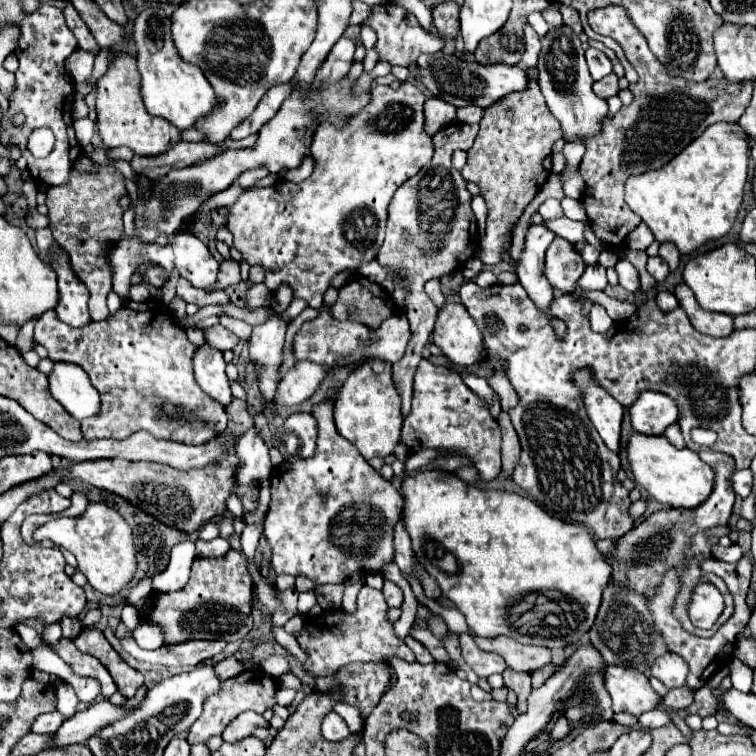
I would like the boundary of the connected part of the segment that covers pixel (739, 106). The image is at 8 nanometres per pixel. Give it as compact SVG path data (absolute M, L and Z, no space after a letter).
M607 6L589 12L589 24L597 34L617 40L639 74L639 80L629 86L633 88L633 102L623 106L615 116L605 118L601 134L585 142L587 152L579 164L579 172L585 180L585 196L581 202L587 210L589 224L607 248L619 250L625 246L625 238L641 224L641 218L637 218L625 202L627 178L643 174L645 170L659 170L689 146L693 138L699 138L713 122L737 122L751 100L753 84L735 86L725 78L687 82L683 78L669 76L621 6Z

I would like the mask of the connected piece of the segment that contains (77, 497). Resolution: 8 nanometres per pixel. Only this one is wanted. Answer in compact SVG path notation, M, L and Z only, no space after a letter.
M75 492L73 496L71 496L71 506L69 506L69 508L67 508L67 510L65 510L61 516L81 516L81 514L87 510L87 506L89 506L89 500L87 500L87 496L85 496L85 494Z

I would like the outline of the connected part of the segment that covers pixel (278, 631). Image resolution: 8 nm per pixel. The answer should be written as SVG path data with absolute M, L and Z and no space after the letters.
M271 624L271 632L273 632L277 644L281 644L283 648L287 648L287 652L291 652L299 661L305 661L307 654L301 650L297 640L295 640L295 636L291 636L289 632L285 632L285 628L275 628L273 624Z

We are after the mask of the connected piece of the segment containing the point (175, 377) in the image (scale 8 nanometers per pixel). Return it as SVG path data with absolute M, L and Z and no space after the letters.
M131 300L115 316L83 328L67 326L53 310L39 318L35 338L47 348L49 358L81 366L101 396L101 414L87 424L81 422L83 438L125 440L137 430L147 430L157 438L205 444L225 430L227 412L195 382L193 354L197 346L189 342L185 330L169 324L169 316L169 310L157 300Z

